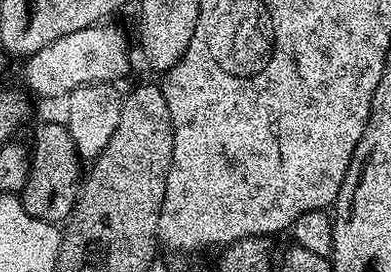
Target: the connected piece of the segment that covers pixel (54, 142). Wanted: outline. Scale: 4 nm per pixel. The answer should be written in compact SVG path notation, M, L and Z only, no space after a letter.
M65 122L40 124L34 131L34 145L29 148L29 156L30 172L27 184L20 192L24 209L40 221L61 224L69 219L84 179L84 163Z

